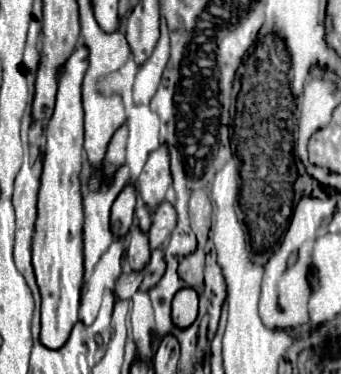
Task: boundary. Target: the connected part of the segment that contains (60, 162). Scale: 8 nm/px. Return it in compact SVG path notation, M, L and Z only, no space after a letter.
M75 48L63 72L55 112L47 124L47 146L43 156L43 174L37 200L37 228L33 236L33 268L41 292L41 334L39 340L49 350L59 350L77 324L79 292L83 284L83 108L81 82L87 70L87 50Z

